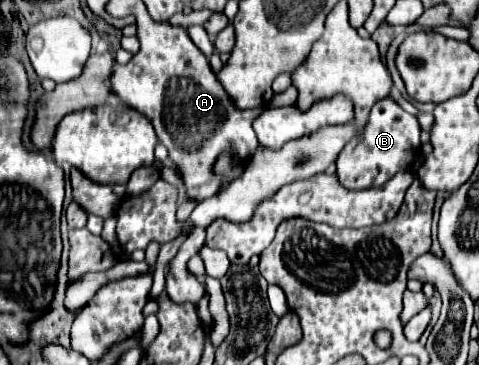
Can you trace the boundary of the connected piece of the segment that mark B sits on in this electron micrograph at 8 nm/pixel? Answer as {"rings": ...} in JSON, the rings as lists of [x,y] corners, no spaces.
{"rings":[[[392,95],[378,101],[366,123],[366,129],[356,135],[340,153],[338,177],[340,183],[348,189],[364,189],[364,187],[380,187],[398,171],[406,171],[412,167],[416,155],[420,151],[420,125],[418,119],[408,115]]]}

